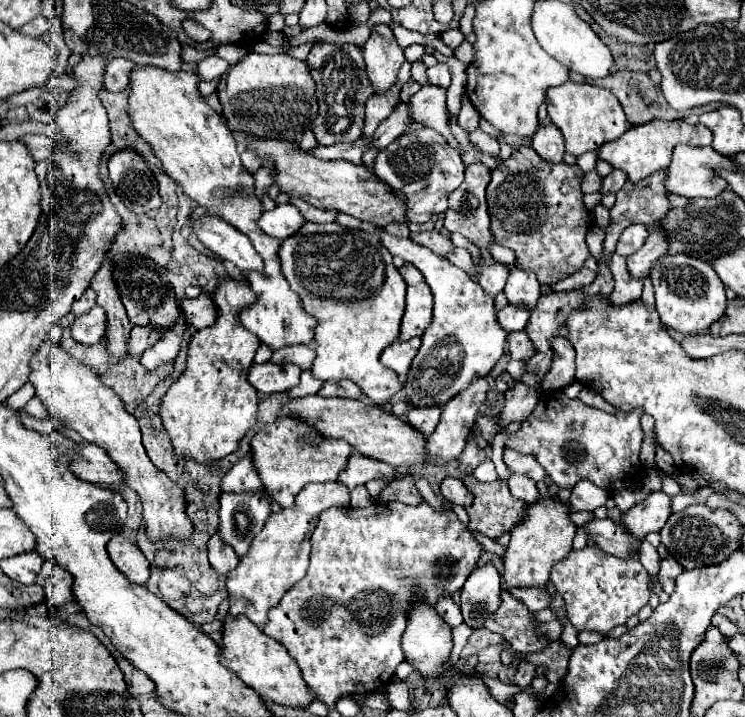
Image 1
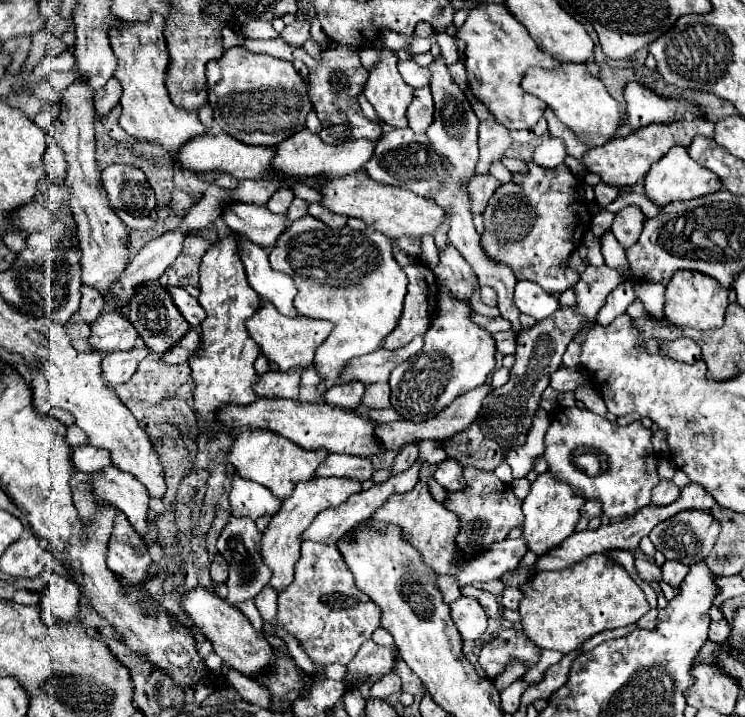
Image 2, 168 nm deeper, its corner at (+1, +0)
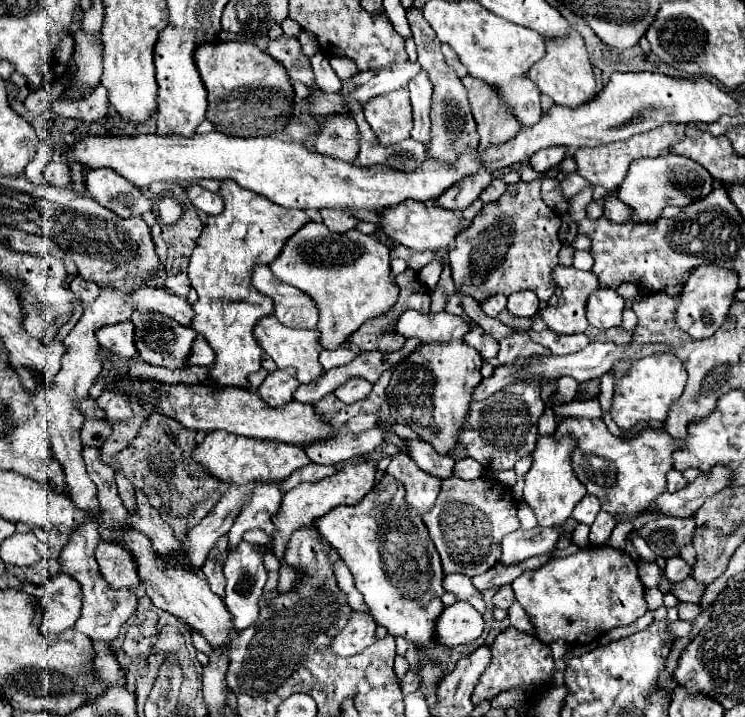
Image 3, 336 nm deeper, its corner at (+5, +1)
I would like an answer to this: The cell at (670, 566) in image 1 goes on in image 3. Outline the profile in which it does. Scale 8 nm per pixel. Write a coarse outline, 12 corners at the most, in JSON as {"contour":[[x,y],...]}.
{"contour":[[679,556],[667,560],[665,576],[671,582],[681,582],[691,568]]}

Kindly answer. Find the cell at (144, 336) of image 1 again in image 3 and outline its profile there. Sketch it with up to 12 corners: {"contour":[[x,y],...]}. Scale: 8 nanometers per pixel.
{"contour":[[103,392],[97,406],[109,422],[133,418],[129,400]]}

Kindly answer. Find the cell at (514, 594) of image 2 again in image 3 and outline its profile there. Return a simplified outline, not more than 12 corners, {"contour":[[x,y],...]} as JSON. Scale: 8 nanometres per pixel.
{"contour":[[509,584],[499,588],[493,596],[497,608],[507,610],[515,600]]}

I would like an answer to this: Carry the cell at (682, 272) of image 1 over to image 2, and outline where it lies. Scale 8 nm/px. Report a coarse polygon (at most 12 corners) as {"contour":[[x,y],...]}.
{"contour":[[691,269],[665,287],[665,319],[721,327],[729,291]]}

